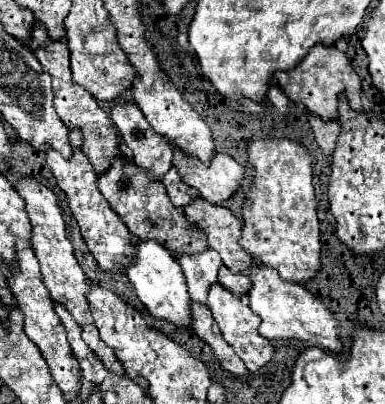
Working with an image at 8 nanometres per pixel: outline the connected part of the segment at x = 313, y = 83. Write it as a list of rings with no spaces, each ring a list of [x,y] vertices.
[[[314,46],[308,56],[298,64],[298,68],[288,70],[288,72],[278,72],[276,74],[276,84],[286,92],[286,96],[296,102],[302,104],[310,114],[316,114],[322,120],[338,120],[338,96],[346,94],[346,98],[350,100],[350,108],[364,112],[362,108],[362,84],[360,84],[360,76],[354,72],[350,60],[346,58],[344,52],[336,50],[336,46]]]

